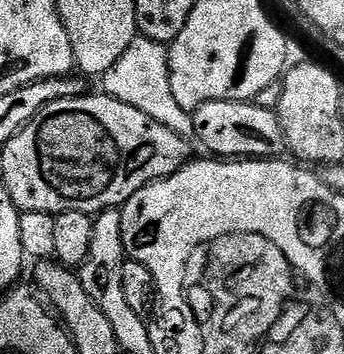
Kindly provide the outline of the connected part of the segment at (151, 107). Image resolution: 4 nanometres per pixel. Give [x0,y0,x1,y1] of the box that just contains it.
[102,36,195,139]

